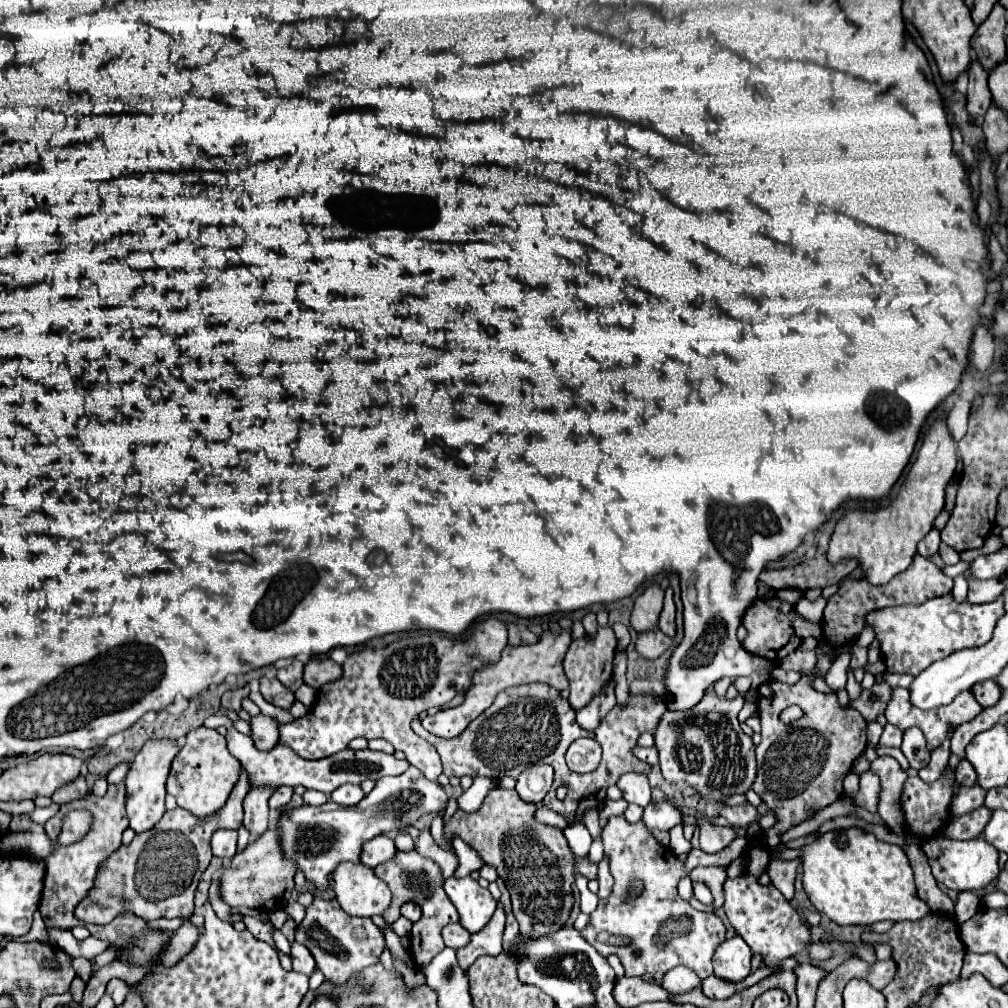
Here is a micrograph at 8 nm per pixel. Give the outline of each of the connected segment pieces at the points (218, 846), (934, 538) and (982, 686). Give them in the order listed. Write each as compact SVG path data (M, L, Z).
M216 830L212 836L212 852L220 858L232 858L236 854L236 830Z
M932 528L928 538L924 538L918 544L918 554L924 556L924 558L930 558L930 556L934 556L938 552L938 546L940 546L940 532L936 528Z
M988 680L988 682L980 682L976 686L972 686L974 690L974 696L976 700L980 702L980 706L988 708L988 706L994 706L1000 698L1002 698L1002 690L1000 686L996 686L994 680Z

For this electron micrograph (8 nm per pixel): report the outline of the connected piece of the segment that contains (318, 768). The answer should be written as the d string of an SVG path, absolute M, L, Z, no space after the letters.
M228 728L226 740L228 740L228 750L240 760L242 768L248 772L250 788L260 788L260 786L278 788L282 784L288 784L294 788L304 786L304 788L312 788L312 790L330 794L332 790L336 790L342 784L360 784L366 778L378 780L382 776L400 776L404 770L410 768L408 760L398 760L392 754L376 752L370 748L366 748L366 750L346 748L346 750L342 750L334 756L322 758L322 760L304 760L286 746L274 746L272 750L256 750L252 738L246 734L240 734L236 728Z

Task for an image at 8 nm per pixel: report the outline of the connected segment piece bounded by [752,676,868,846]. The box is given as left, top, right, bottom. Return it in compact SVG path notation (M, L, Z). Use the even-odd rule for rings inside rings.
M802 676L796 684L768 680L760 686L758 694L762 740L756 746L758 776L752 790L778 816L778 822L764 832L766 844L776 846L788 828L812 818L816 810L842 796L842 776L852 770L854 760L868 744L866 720L854 708L840 708L836 694L814 690L810 676ZM792 704L798 704L806 716L800 722L784 726L778 714Z

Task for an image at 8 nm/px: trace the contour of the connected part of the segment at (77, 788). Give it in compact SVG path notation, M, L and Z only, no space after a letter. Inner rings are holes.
M78 778L78 780L74 780L74 782L70 782L70 784L62 786L62 788L58 788L56 794L52 794L52 800L54 800L56 804L68 804L68 802L72 802L72 800L82 800L82 798L86 798L88 794L90 794L90 792L88 792L86 780L84 780L84 778Z

